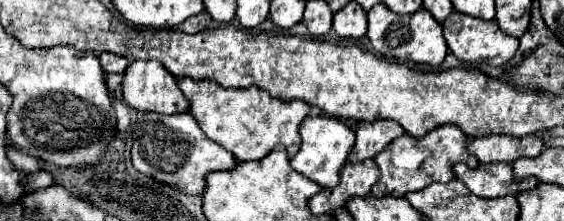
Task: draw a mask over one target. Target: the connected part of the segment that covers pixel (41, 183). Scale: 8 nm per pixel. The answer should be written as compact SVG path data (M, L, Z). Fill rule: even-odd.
M41 171L41 173L35 173L35 175L27 175L27 183L25 183L25 189L27 191L37 191L37 189L43 189L43 187L49 187L55 183L55 177L49 173L49 171Z

